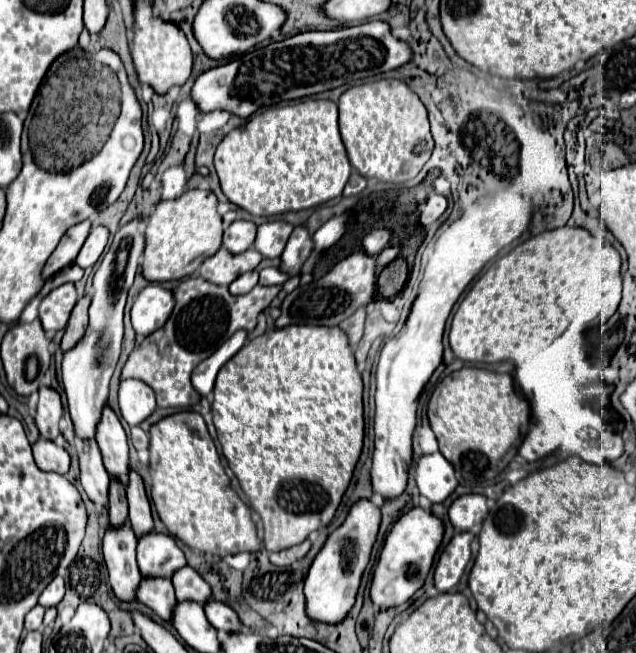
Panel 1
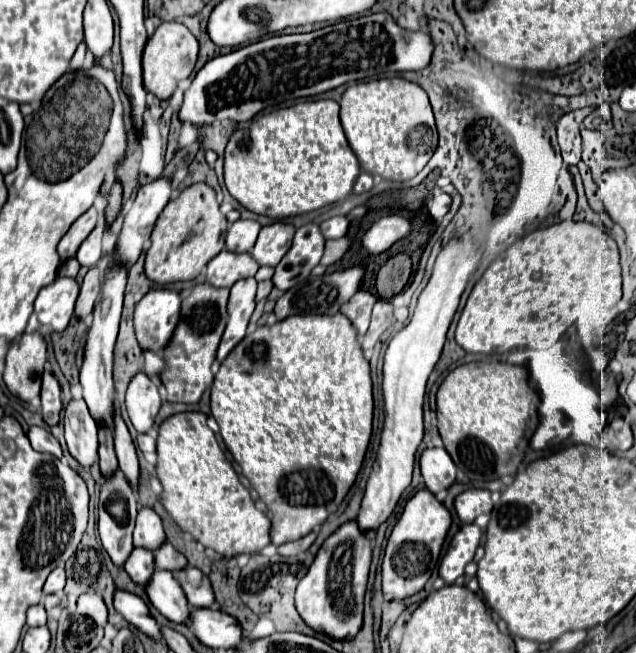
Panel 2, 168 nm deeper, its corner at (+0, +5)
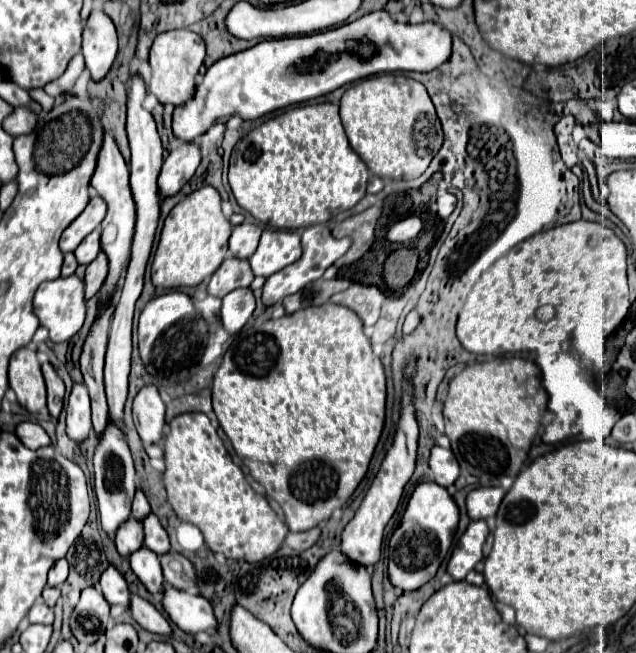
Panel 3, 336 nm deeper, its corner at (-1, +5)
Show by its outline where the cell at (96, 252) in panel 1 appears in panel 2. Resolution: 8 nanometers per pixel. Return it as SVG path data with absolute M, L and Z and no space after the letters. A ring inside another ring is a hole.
M98 223L76 253L76 259L80 261L80 265L94 267L98 263L102 255L102 237L104 237L104 223Z

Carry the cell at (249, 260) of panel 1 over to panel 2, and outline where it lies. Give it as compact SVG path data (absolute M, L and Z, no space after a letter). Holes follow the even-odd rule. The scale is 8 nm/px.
M222 249L206 265L206 281L214 287L232 287L238 279L252 277L258 267L258 261L250 253L232 253Z

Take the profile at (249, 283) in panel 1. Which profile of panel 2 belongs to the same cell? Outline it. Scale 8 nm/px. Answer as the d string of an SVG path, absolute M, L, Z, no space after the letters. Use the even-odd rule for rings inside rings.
M246 277L234 283L230 289L230 321L226 325L226 333L222 335L216 361L224 361L224 357L244 339L246 327L256 307L254 303L254 293L256 293L256 279Z

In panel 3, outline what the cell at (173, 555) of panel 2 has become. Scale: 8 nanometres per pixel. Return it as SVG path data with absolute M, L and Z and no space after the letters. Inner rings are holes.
M149 513L145 519L143 519L143 531L145 531L145 547L149 547L151 551L155 551L157 555L159 553L167 553L169 551L169 537L165 533L165 529L161 527L159 519L155 513Z

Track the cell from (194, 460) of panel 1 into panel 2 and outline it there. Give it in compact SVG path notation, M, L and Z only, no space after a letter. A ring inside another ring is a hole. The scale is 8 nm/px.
M176 413L168 417L158 429L156 449L156 471L162 483L160 503L182 531L224 557L256 553L270 543L270 521L254 507L248 489L240 483L216 435L206 425L204 413Z

